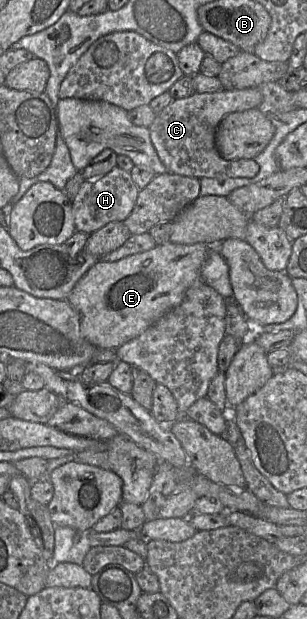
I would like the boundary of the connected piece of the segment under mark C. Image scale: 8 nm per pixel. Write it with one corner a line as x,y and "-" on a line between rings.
257,88
241,90
222,90
215,93
194,93
188,98
173,100
159,114
149,127
150,137
157,154
167,169
167,172
194,178
227,179
235,177
251,178
260,170
254,159
225,160
215,146
215,133
221,120
228,114
257,108
263,101

